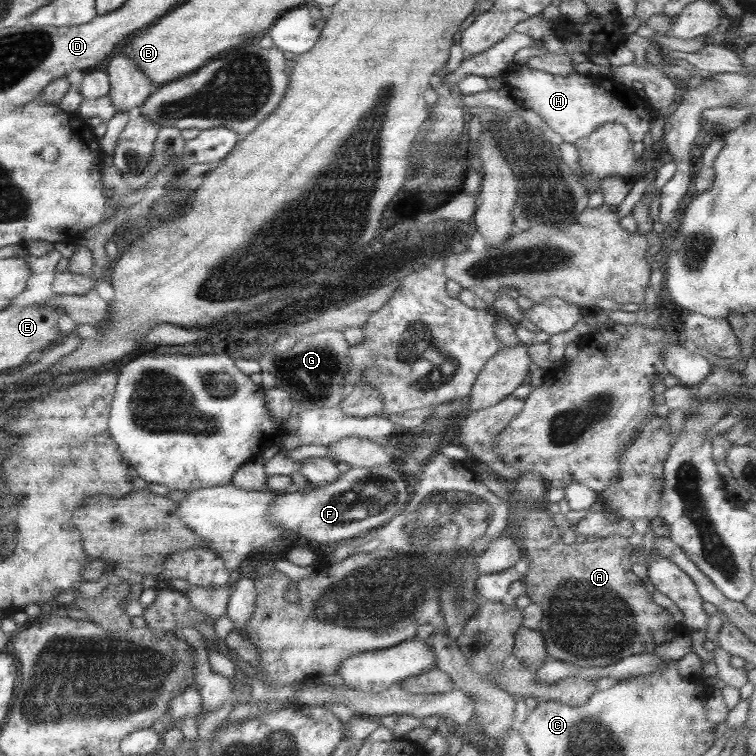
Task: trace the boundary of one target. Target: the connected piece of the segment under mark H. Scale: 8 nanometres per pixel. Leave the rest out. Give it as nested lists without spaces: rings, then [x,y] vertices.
[[[523,65],[508,69],[501,76],[501,80],[519,107],[533,110],[540,117],[541,126],[551,128],[561,137],[563,143],[571,145],[605,123],[623,125],[631,141],[641,140],[645,133],[650,132],[651,113],[654,110],[649,107],[642,94],[631,86],[622,87],[616,84],[611,78],[580,74],[576,71],[557,76],[543,70],[525,68]]]

